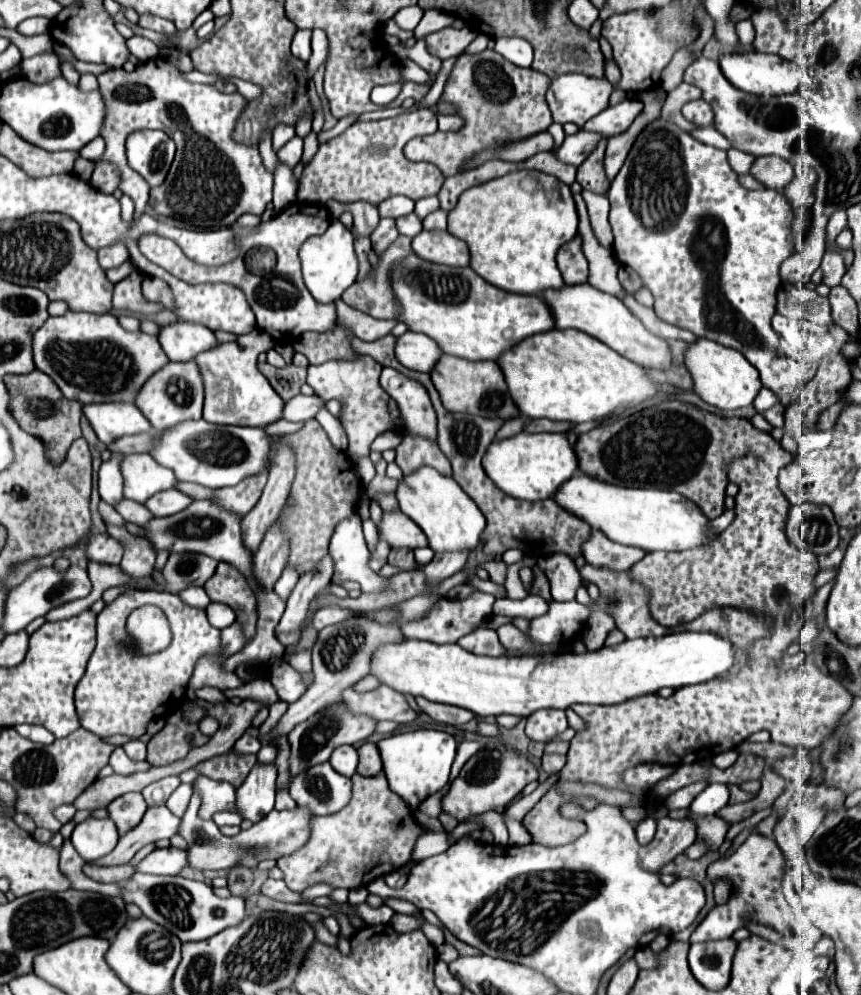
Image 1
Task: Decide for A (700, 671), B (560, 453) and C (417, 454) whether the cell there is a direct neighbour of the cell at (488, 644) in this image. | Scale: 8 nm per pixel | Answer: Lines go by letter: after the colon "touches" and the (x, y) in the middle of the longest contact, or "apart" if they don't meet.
A: touches (477, 653)
B: apart
C: apart

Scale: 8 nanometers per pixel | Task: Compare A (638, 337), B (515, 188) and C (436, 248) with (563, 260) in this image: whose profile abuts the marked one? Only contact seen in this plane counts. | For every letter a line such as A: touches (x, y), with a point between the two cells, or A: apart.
A: touches (575, 283)
B: touches (556, 260)
C: apart

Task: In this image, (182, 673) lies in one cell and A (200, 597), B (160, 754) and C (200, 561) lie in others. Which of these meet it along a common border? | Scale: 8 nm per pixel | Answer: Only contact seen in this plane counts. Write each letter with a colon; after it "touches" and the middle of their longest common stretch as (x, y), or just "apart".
A: touches (187, 603)
B: touches (172, 712)
C: touches (169, 591)

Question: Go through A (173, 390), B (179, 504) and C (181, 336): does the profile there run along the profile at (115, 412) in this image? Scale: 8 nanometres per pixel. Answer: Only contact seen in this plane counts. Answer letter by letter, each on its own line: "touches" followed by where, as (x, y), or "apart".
A: touches (144, 416)
B: apart
C: apart

